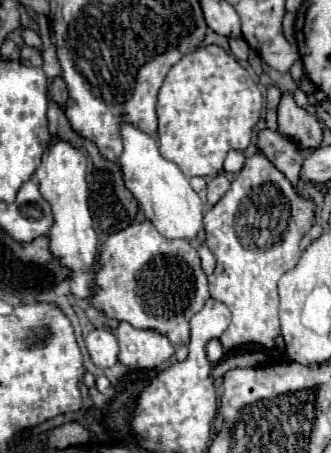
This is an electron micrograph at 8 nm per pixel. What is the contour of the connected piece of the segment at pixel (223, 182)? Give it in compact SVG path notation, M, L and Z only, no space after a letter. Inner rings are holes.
M223 173L215 175L215 177L209 181L209 185L207 185L207 203L209 203L209 207L213 207L213 205L227 193L229 185L231 185L231 183L229 183L227 175L223 175Z

